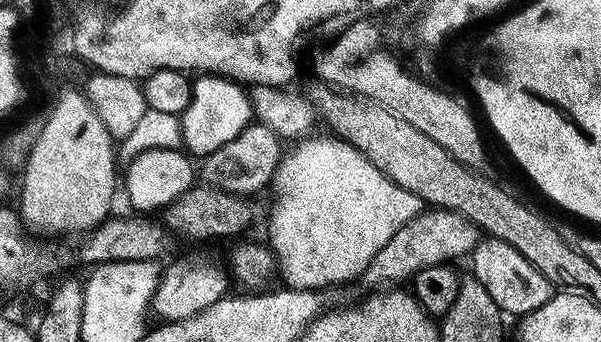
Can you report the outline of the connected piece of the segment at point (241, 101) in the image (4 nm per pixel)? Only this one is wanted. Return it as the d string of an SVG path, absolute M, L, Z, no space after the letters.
M207 73L200 79L203 80L200 83L198 80L191 90L191 100L183 110L179 124L183 134L182 146L192 156L206 157L212 155L217 149L221 149L225 141L233 141L233 137L237 137L242 130L246 129L252 122L253 112L251 96L248 88L242 87L244 86L242 82L231 77L224 77L219 73Z

